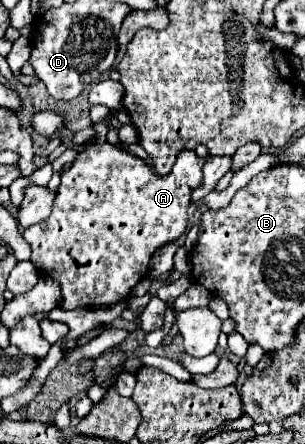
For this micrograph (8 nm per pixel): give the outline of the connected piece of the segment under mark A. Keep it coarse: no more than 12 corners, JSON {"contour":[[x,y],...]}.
{"contour":[[106,142],[22,232],[64,310],[130,298],[186,232],[194,150],[158,176]]}

